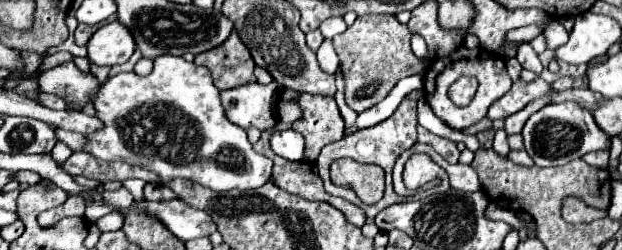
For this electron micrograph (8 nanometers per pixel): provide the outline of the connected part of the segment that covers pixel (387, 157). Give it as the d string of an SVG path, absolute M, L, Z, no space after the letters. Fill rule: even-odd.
M401 101L401 105L397 107L397 111L395 111L389 119L377 123L375 127L355 131L355 133L345 135L343 139L339 139L339 141L335 141L335 143L329 143L329 145L321 151L321 155L317 157L315 163L317 163L317 167L319 167L319 175L323 180L324 189L326 191L331 191L331 189L329 189L329 181L331 181L330 165L335 159L351 157L351 159L355 159L355 161L359 161L359 163L375 163L375 165L383 167L383 171L385 171L385 175L387 175L387 187L385 187L383 199L381 199L379 203L375 203L375 205L359 205L359 207L367 213L367 221L371 223L379 211L383 211L385 207L397 203L397 193L393 191L393 185L391 185L393 163L397 161L397 155L399 155L401 151L413 147L415 143L417 143L417 103L415 103L415 101Z

